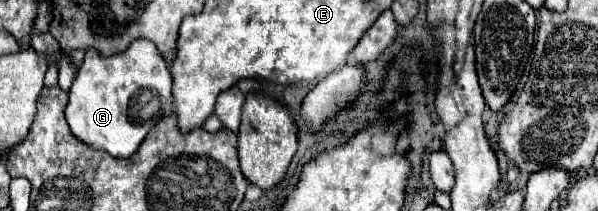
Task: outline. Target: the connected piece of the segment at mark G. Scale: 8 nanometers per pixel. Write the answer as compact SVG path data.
M137 39L127 51L111 57L103 57L99 51L87 51L69 89L65 119L71 133L83 143L103 149L113 157L127 159L139 149L151 127L171 113L171 71L151 41Z

